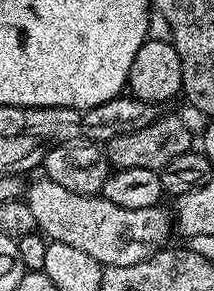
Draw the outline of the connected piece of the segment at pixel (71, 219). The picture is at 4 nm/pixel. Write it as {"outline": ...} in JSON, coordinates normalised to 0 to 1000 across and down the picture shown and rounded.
{"outline":[[[187,612],[140,629],[126,646],[126,698],[154,766],[182,787],[187,808],[243,832],[313,832],[313,845],[350,845],[402,873],[425,873],[481,914],[631,914],[631,900],[668,900],[687,883],[720,880],[794,835],[790,794],[818,784],[799,753],[799,729],[771,708],[692,715],[687,722],[593,722],[575,708],[537,708],[537,694],[500,694],[491,677],[458,667],[393,674],[388,667],[322,663],[308,643],[215,612]]]}

